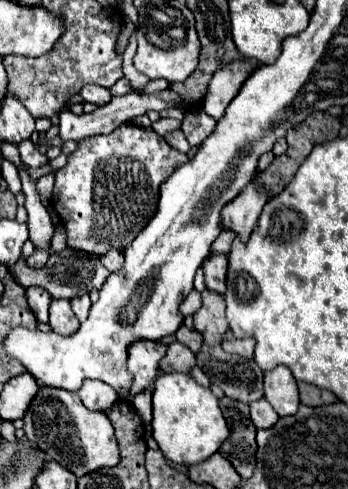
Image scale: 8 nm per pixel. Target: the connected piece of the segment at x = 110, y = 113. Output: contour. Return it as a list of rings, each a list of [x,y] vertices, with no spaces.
[[[168,88],[164,92],[158,92],[158,94],[136,94],[136,92],[130,92],[126,96],[112,96],[112,100],[104,106],[100,106],[98,110],[94,110],[92,114],[72,114],[70,110],[64,110],[60,114],[60,138],[66,142],[66,140],[80,140],[80,138],[86,138],[86,136],[92,136],[92,134],[108,134],[116,128],[116,124],[124,124],[128,122],[130,118],[134,116],[142,116],[146,114],[148,110],[164,110],[164,108],[172,108],[172,106],[180,106],[182,110],[186,110],[180,102],[180,98]]]

